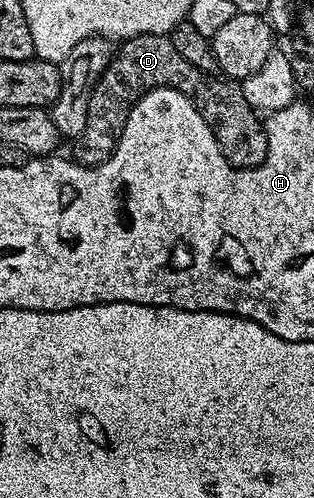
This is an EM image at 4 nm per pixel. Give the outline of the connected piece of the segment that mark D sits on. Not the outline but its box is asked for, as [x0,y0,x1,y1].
[73,35,267,167]

